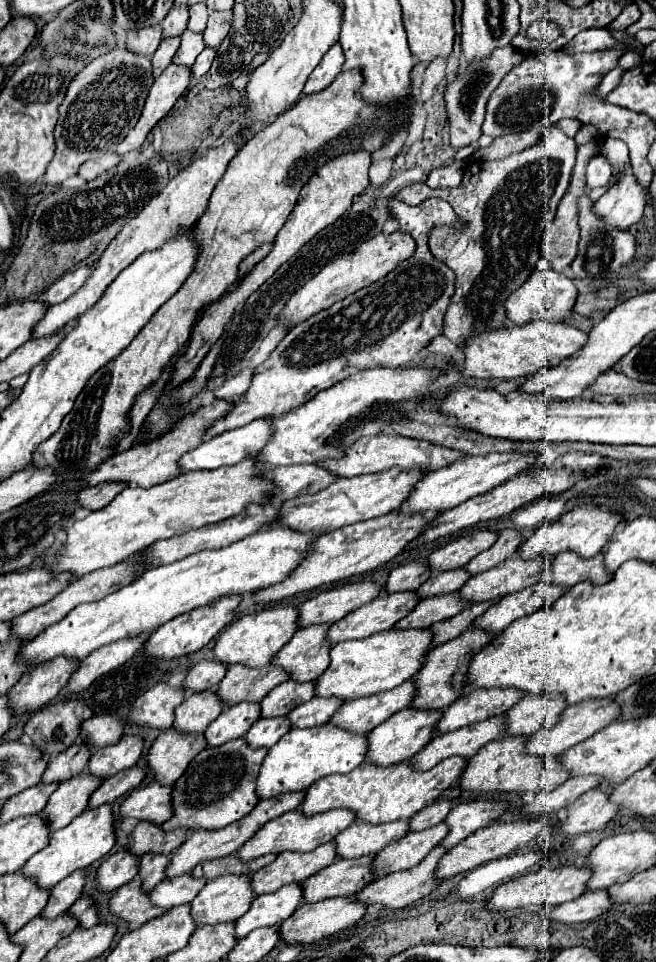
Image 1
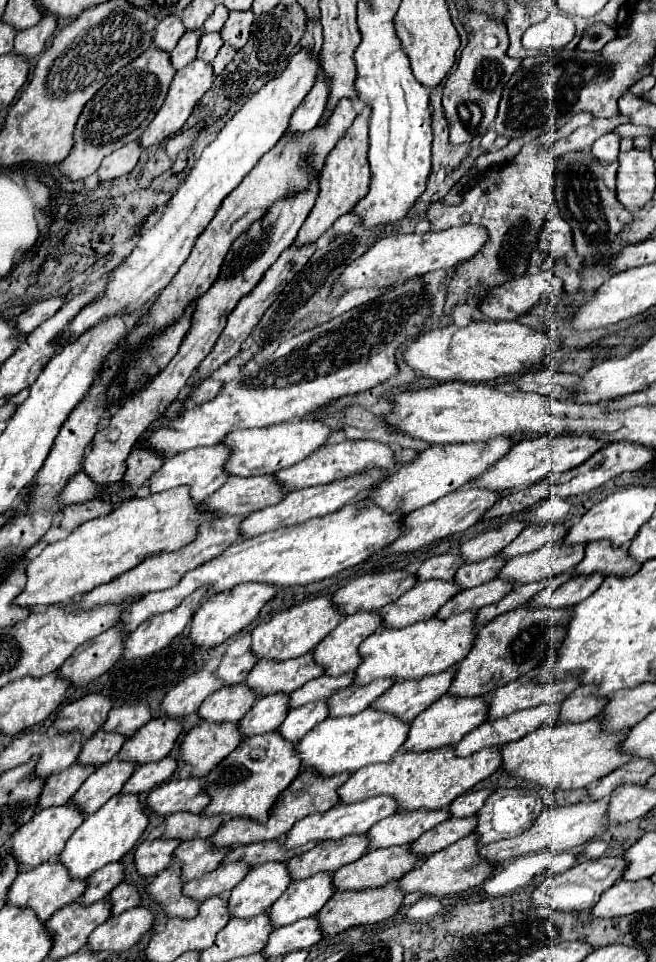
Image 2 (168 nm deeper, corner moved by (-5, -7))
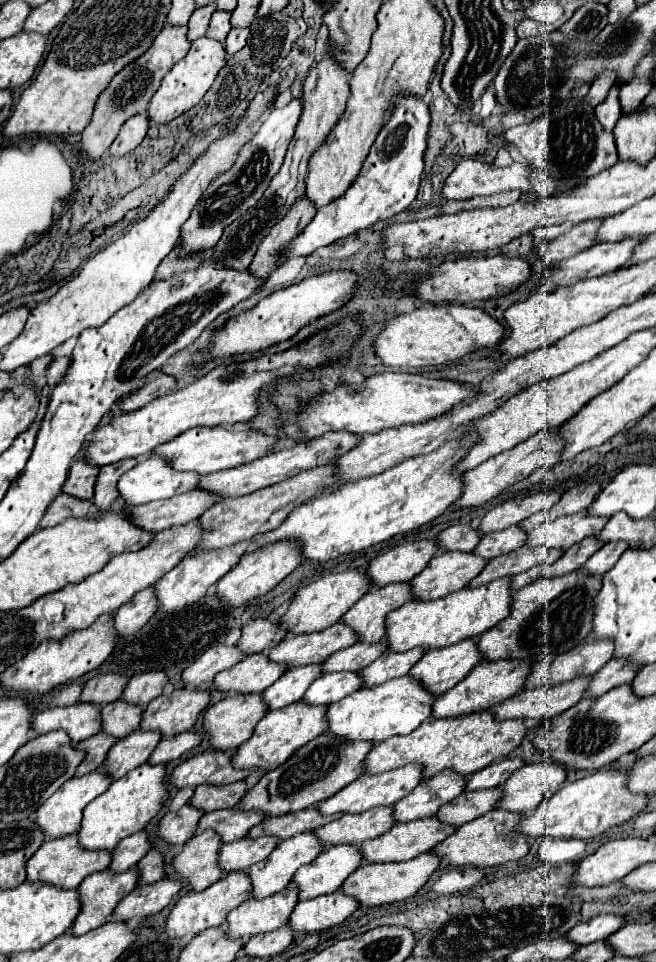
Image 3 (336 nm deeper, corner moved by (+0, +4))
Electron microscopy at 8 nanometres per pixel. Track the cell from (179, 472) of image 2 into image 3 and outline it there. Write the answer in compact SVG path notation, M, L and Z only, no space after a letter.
M146 457L120 477L118 491L128 505L144 505L192 491L200 477L198 473L180 473L160 457Z

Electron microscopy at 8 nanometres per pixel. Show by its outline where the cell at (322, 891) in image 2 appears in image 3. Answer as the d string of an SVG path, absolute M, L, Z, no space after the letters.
M356 845L326 847L312 863L302 865L294 873L292 883L300 889L298 901L334 893L340 889L344 879L360 867L360 863L362 857Z

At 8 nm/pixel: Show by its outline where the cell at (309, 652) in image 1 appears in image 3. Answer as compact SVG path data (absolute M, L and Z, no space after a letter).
M392 583L380 589L370 589L342 615L340 621L356 633L360 643L378 643L384 637L386 615L410 599L412 593L406 583Z

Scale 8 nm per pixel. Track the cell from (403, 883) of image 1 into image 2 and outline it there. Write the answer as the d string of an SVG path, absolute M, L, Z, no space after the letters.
M469 834L467 838L427 856L423 862L419 862L409 874L405 874L399 884L403 888L403 892L427 892L429 896L447 896L447 894L455 894L455 892L463 892L467 888L479 886L483 880L487 880L493 870L495 864L487 862L485 858L479 856L479 846L477 846L477 836Z

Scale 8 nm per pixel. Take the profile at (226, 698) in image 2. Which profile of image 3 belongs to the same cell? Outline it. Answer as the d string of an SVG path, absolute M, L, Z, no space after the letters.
M256 653L244 657L232 669L214 677L212 687L222 693L232 693L232 691L240 695L260 693L266 687L270 687L284 671L286 671L284 665L276 665L268 661L264 653Z

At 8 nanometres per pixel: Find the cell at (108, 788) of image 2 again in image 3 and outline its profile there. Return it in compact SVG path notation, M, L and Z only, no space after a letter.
M140 729L132 731L124 739L116 741L116 745L112 745L108 757L104 759L104 767L102 767L104 773L112 781L124 777L128 771L140 767L150 757L150 753L160 743L160 739L162 737L156 731L152 733L144 733Z

